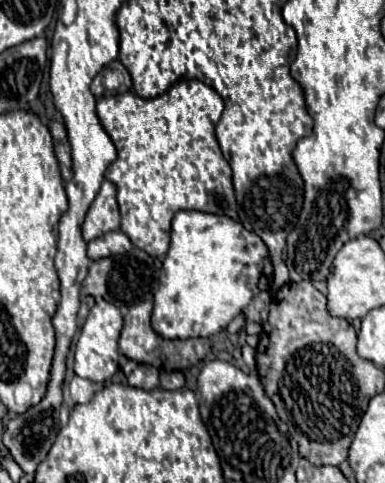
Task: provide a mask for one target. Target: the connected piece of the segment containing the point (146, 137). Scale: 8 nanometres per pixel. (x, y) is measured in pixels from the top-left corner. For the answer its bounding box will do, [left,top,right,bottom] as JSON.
[97,79,239,259]

